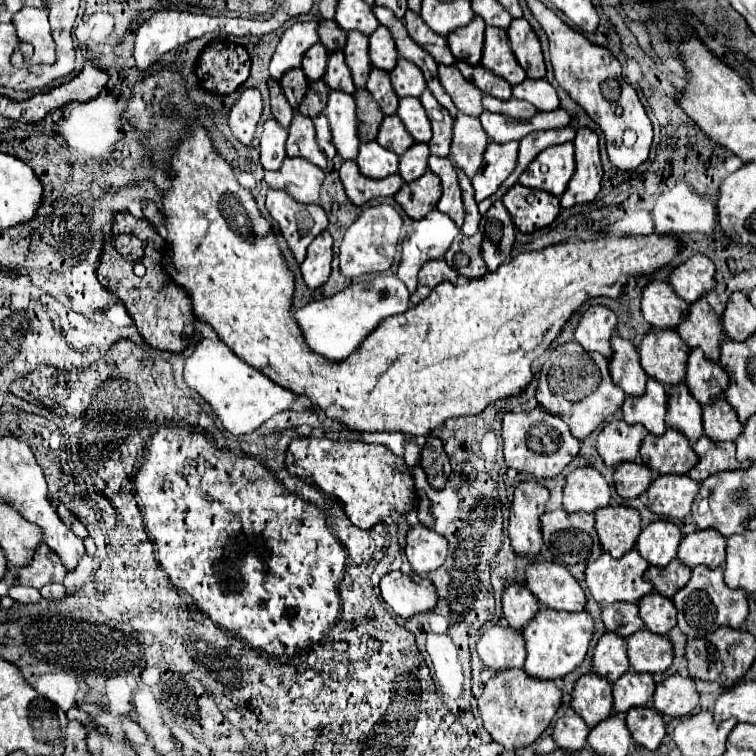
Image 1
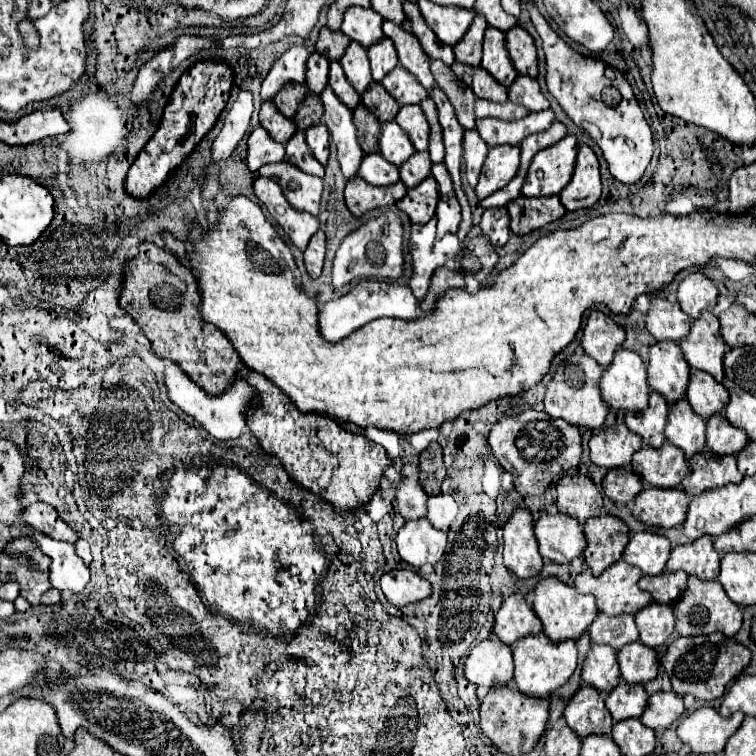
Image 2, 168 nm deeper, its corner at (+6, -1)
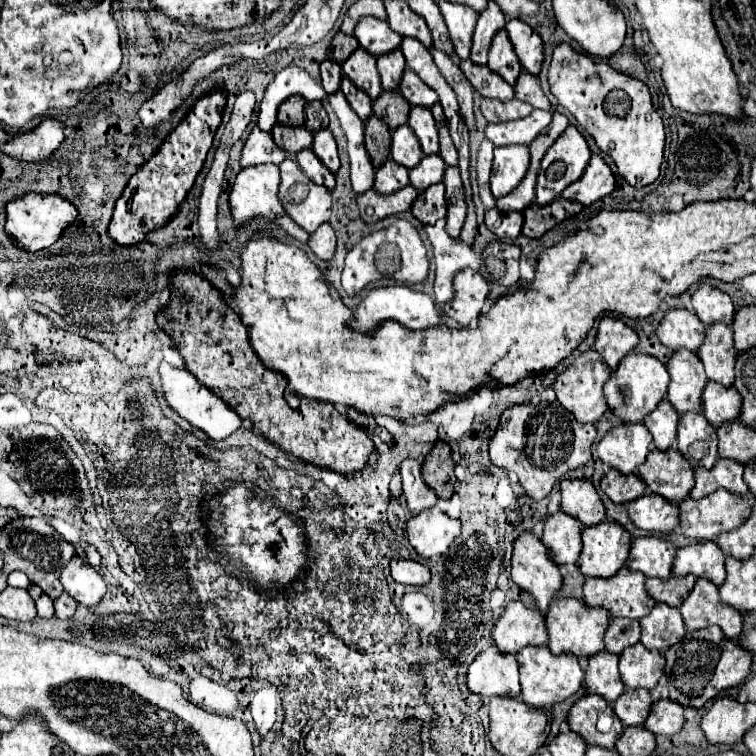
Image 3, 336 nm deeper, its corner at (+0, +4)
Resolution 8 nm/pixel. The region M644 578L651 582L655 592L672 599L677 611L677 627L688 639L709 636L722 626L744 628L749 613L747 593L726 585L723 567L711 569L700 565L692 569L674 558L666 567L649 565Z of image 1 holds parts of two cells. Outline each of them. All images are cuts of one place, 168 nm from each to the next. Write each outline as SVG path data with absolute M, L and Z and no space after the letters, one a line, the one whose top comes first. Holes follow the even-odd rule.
M674 558L666 567L649 565L644 578L651 582L655 592L672 599L690 581L691 575L692 568Z
M700 565L692 569L690 581L674 594L672 603L677 611L677 627L688 639L709 636L722 626L743 629L749 613L747 593L726 585L723 567L711 569Z

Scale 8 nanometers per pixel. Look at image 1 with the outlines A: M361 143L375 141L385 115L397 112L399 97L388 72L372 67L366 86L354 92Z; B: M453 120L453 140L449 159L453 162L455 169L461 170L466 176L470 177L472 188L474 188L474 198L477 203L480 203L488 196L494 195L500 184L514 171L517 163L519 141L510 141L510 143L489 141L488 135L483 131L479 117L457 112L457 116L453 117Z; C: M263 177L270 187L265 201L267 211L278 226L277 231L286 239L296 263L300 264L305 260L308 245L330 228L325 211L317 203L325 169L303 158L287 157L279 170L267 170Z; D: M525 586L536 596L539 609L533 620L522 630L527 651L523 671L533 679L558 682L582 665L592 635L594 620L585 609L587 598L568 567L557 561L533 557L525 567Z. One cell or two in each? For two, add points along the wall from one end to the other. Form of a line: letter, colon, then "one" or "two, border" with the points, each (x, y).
A: two, border (366, 87), (375, 101), (384, 115)
B: two, border (489, 141), (483, 151), (480, 169), (470, 178)
C: two, border (270, 189), (283, 189), (301, 203), (317, 203)
D: two, border (539, 605), (542, 604), (553, 609), (567, 611), (580, 611), (584, 609)

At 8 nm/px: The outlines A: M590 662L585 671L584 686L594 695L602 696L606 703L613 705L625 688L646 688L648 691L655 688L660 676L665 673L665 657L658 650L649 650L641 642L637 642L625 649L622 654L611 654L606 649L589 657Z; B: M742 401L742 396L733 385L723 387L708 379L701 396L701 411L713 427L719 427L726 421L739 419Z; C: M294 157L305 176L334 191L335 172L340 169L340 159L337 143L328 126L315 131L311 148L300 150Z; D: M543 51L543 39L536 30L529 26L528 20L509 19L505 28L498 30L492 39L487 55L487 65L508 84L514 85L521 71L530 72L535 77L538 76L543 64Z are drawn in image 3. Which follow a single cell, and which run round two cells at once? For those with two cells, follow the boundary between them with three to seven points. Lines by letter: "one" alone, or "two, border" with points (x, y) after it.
A: two, border (619, 655), (618, 671), (621, 681), (626, 687)
B: one
C: two, border (311, 147), (313, 153), (334, 173)
D: two, border (505, 28), (513, 49), (523, 70)

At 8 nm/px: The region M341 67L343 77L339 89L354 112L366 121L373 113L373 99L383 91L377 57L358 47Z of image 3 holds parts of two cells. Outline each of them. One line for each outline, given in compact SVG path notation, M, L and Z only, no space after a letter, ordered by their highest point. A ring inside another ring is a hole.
M358 47L341 67L343 75L373 99L383 91L380 73L377 70L377 57L366 49Z
M343 75L339 89L342 91L350 107L358 114L362 120L367 120L373 113L373 98L366 92L356 88L350 79Z

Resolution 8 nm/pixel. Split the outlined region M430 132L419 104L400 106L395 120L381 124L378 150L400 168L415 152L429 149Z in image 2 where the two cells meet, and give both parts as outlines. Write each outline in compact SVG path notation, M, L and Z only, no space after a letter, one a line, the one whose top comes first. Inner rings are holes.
M419 104L400 106L395 120L406 131L415 152L429 149L430 125Z
M396 120L381 124L381 135L378 150L380 154L399 168L415 153L414 145L406 131Z

